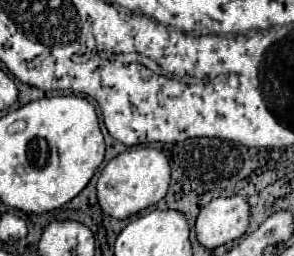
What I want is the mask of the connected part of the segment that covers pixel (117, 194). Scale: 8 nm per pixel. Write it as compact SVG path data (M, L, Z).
M154 148L128 150L112 158L104 166L96 184L98 204L112 218L130 218L146 210L148 206L160 202L168 192L168 182L170 182L168 158L160 150L154 150Z

